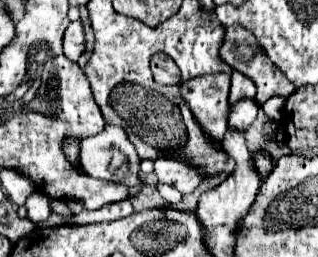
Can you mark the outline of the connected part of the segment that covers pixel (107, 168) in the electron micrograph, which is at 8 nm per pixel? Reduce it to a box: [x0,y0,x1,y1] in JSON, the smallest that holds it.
[81,124,143,188]

